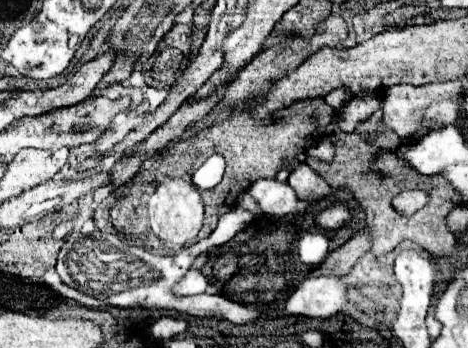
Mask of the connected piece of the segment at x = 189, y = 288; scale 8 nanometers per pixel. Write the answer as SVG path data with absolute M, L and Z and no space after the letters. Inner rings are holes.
M190 270L182 282L176 286L176 294L200 294L208 288L206 278L202 276L200 270Z

